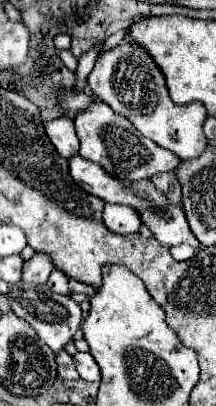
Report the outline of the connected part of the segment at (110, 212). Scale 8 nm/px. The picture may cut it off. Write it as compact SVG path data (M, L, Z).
M105 204L103 222L115 234L133 234L141 228L139 214L133 208L121 204Z

